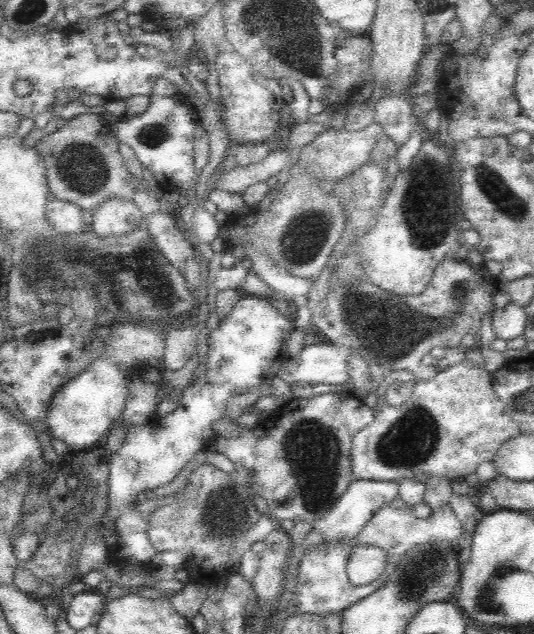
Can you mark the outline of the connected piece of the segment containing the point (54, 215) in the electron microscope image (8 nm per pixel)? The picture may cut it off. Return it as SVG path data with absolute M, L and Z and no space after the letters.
M53 197L46 203L46 219L55 233L78 233L86 225L85 217L83 210L74 203Z

